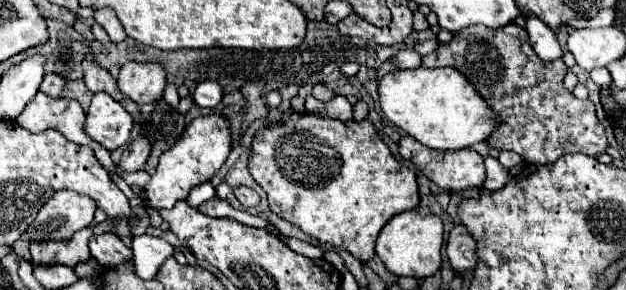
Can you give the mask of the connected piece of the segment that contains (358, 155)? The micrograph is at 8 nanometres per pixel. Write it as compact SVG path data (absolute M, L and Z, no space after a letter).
M291 114L285 124L273 124L257 132L251 146L249 170L255 182L267 192L273 214L295 224L319 242L351 252L359 262L369 262L373 258L375 240L387 220L415 208L419 202L415 172L393 158L389 146L367 120L339 122L309 114Z

